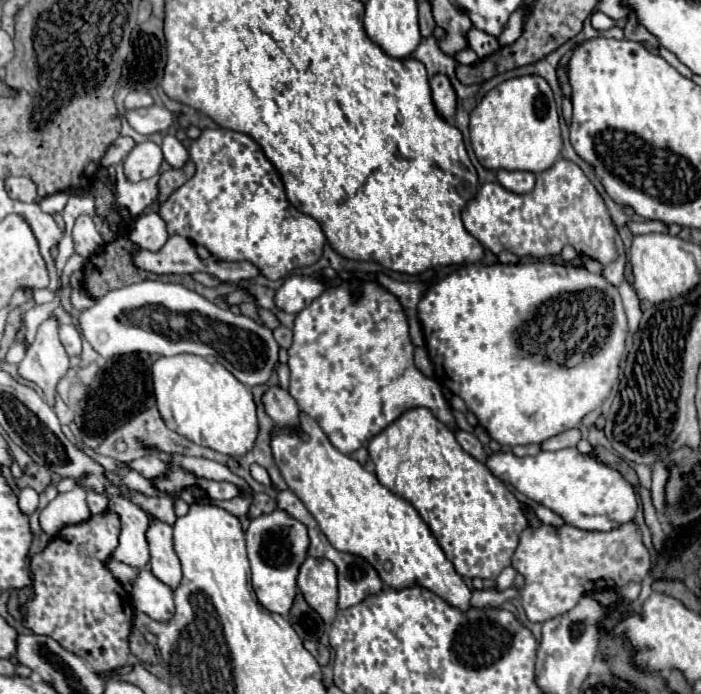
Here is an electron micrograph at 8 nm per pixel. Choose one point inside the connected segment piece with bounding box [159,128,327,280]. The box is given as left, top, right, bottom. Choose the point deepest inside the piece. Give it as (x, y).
(235, 205)

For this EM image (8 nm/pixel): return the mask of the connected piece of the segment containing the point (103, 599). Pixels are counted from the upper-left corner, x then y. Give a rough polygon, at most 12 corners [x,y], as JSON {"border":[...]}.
{"border":[[119,520],[61,528],[29,562],[23,626],[97,672],[135,606],[105,568]]}

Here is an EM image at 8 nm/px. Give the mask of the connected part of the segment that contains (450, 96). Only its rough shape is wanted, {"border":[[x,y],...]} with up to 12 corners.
{"border":[[445,74],[431,80],[437,112],[455,122],[457,94]]}

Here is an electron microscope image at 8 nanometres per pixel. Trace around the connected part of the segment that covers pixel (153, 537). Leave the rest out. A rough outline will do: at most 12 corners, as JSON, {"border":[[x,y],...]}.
{"border":[[151,518],[147,544],[151,572],[167,586],[181,580],[171,542],[173,528]]}

